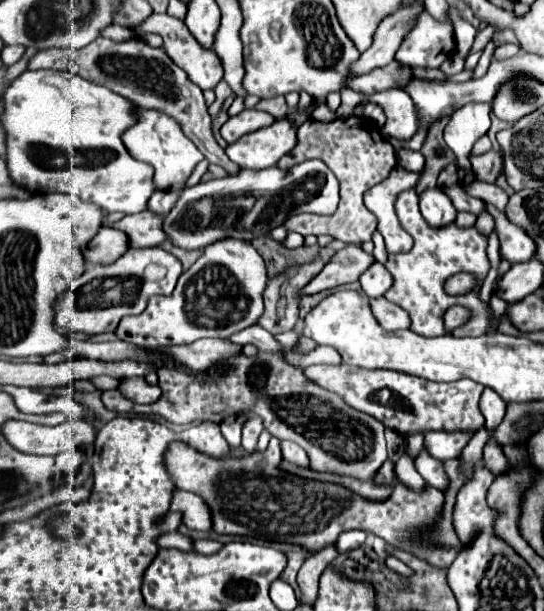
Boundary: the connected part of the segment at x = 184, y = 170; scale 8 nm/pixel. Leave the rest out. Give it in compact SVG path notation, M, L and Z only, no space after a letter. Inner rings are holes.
M137 108L135 116L137 116L137 122L129 130L125 130L121 136L125 142L125 148L135 160L147 162L155 168L155 184L159 190L181 190L185 180L191 176L193 168L203 160L203 154L183 134L175 118L167 116L165 112Z

